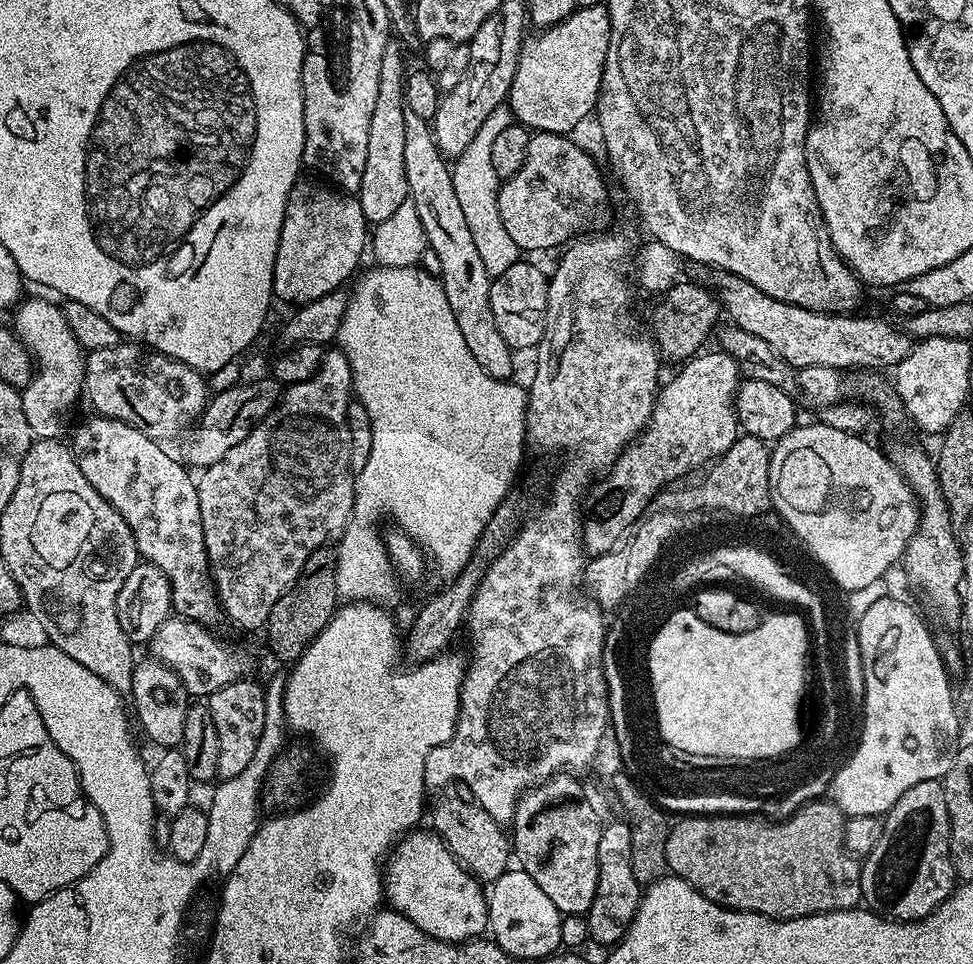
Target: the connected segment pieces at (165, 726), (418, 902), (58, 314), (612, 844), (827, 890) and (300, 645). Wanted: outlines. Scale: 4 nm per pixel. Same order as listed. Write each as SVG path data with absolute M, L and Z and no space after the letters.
M155 658L147 659L137 663L132 675L130 704L134 709L135 723L138 728L140 723L141 730L157 744L157 749L180 748L184 742L182 730L186 728L186 710L190 703L188 691L174 669Z
M413 830L403 837L392 849L386 860L384 872L384 894L395 911L401 912L414 926L418 926L427 936L445 940L451 944L463 944L465 940L474 940L485 935L488 923L488 898L481 881L454 857L452 851L444 845L442 837L435 831L420 832Z
M25 299L14 312L16 315L14 331L20 341L28 347L34 361L33 378L22 392L22 410L26 410L26 422L30 422L30 430L36 440L60 440L63 432L69 431L68 419L72 416L72 407L75 406L76 399L81 399L84 391L86 353L81 348L78 338L74 338L74 334L70 332L63 307L59 303L51 304L48 300L27 300Z
M623 820L605 823L598 838L598 890L588 917L588 934L593 941L615 946L628 932L640 909L642 886L634 878L634 866L630 866L630 826Z
M826 799L823 804L812 805L811 808L805 808L804 812L795 815L792 819L781 819L779 822L773 822L771 819L759 819L752 814L734 814L738 816L708 816L709 814L688 814L671 825L666 838L666 862L668 863L668 872L673 876L682 878L698 894L710 898L723 908L733 908L739 912L753 912L769 916L775 920L793 920L803 916L813 916L823 912L833 912L834 910L846 910L847 908L857 907L861 903L860 894L860 870L861 861L849 852L844 845L844 822L845 815L840 808L831 799Z
M325 546L306 558L306 566L302 566L296 583L282 594L282 598L278 598L278 602L274 602L266 625L269 650L280 660L296 661L305 646L332 621L337 607L336 550Z

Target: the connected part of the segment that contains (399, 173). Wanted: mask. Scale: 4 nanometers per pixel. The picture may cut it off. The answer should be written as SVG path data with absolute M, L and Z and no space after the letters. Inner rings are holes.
M389 42L386 54L382 54L382 74L378 78L378 102L374 102L374 114L370 118L370 142L366 145L366 170L362 170L362 186L358 199L362 214L375 226L386 222L398 210L409 203L406 182L406 67L405 49L399 43Z

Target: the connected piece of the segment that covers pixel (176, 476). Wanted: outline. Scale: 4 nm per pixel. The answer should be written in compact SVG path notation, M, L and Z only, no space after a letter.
M92 414L74 432L75 428L71 433L70 447L80 461L82 474L86 474L86 482L90 482L90 486L94 486L94 490L98 490L98 494L102 494L102 498L126 518L126 526L130 526L140 551L140 560L158 566L158 570L166 574L172 591L173 613L205 626L215 625L215 620L221 619L222 609L212 574L208 571L206 542L202 538L202 510L198 510L198 490L193 473L177 457L176 461L164 449L167 447L163 443L151 440L142 434L142 430L134 430L134 426L126 422Z

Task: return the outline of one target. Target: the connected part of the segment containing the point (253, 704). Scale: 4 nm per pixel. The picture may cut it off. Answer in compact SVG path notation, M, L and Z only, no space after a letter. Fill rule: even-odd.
M241 678L230 686L222 686L222 690L218 690L206 700L210 714L214 718L214 730L218 730L220 757L216 774L220 780L229 780L242 774L242 770L246 770L250 758L254 758L258 738L262 738L262 726L266 718L264 688L256 685L250 679Z

